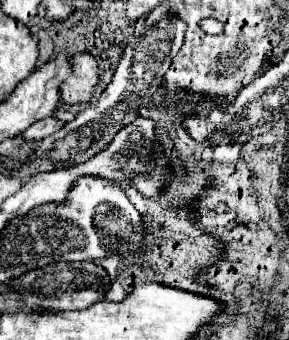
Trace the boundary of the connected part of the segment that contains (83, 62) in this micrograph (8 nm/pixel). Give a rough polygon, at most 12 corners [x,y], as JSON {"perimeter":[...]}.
{"perimeter":[[73,56],[73,74],[61,88],[63,104],[91,102],[99,82],[97,60]]}

